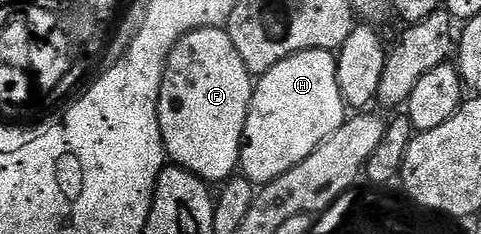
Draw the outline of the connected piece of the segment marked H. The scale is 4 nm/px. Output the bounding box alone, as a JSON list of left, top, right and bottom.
[239,50,346,184]

